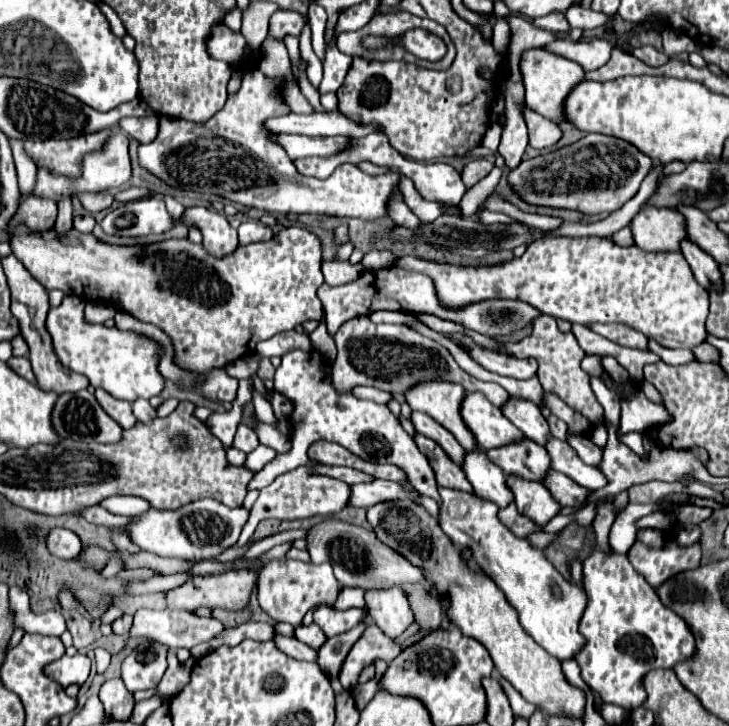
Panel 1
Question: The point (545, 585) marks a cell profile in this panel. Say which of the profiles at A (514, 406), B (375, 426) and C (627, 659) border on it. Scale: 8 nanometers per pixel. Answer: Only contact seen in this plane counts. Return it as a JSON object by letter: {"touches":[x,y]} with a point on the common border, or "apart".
{"A":"apart","B":{"touches":[438,494]},"C":{"touches":[580,619]}}

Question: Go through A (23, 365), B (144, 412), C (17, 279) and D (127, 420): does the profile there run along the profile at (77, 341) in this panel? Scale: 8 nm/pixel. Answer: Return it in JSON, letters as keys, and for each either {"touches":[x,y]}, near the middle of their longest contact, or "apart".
{"A":"apart","B":{"touches":[140,398]},"C":{"touches":[56,353]},"D":{"touches":[114,396]}}

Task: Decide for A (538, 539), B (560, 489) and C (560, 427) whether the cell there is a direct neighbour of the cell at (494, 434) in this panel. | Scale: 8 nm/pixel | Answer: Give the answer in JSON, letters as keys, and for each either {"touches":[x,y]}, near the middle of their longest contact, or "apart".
{"A":"apart","B":"apart","C":"apart"}

